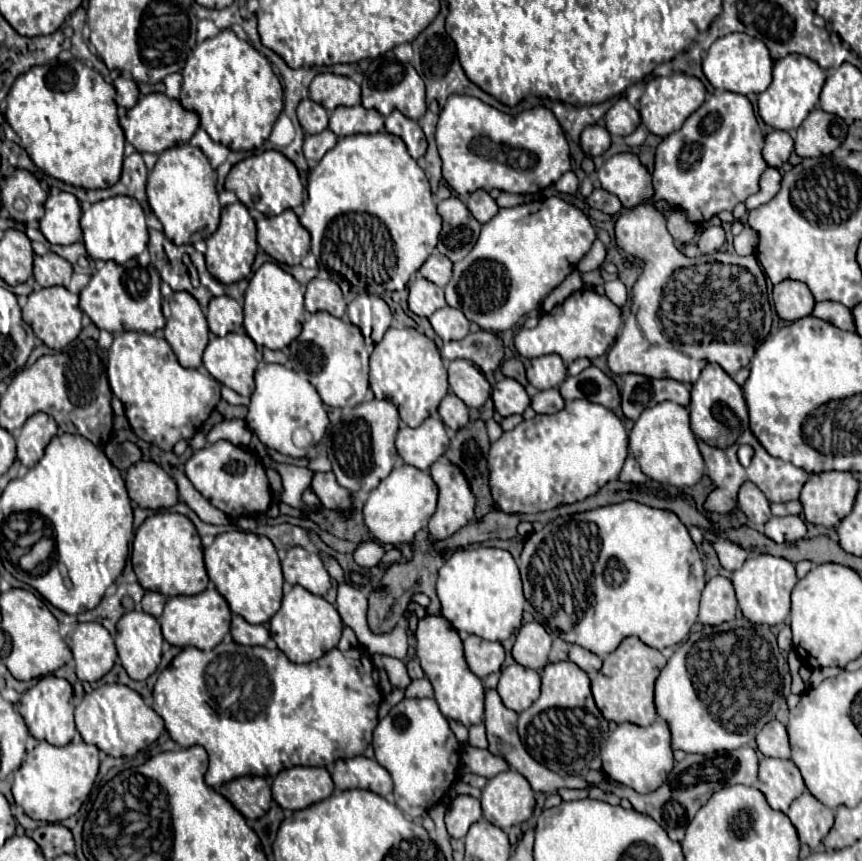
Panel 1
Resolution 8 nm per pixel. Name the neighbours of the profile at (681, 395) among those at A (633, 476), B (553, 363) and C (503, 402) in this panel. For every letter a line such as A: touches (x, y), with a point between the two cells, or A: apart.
A: apart
B: apart
C: apart

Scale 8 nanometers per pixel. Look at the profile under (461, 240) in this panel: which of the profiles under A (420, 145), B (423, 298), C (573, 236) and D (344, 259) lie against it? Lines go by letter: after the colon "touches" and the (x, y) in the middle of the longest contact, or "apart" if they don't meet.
A: apart
B: apart
C: touches (472, 247)
D: touches (441, 224)

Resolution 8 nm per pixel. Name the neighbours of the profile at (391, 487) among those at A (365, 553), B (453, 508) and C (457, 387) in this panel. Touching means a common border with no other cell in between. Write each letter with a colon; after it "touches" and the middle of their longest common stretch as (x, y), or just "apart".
A: touches (379, 542)
B: touches (437, 496)
C: apart

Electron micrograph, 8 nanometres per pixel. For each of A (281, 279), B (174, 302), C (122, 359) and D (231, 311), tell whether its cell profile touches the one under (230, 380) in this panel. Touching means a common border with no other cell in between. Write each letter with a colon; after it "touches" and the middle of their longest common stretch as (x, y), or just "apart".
A: touches (252, 340)
B: touches (204, 349)
C: touches (211, 374)
D: touches (227, 334)

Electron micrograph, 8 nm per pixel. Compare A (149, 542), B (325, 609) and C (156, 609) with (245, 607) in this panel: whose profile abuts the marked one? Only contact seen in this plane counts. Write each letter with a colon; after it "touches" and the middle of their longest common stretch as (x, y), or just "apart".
A: touches (205, 567)
B: touches (279, 608)
C: apart

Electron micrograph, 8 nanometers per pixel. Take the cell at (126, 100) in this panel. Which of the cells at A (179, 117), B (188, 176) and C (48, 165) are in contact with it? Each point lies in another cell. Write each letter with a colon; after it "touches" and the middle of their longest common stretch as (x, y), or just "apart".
A: touches (135, 104)
B: apart
C: touches (115, 93)

